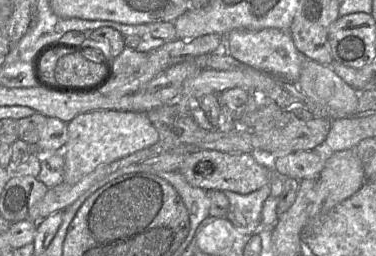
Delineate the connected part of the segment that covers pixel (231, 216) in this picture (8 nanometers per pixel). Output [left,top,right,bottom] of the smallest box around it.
[224,185,271,236]

